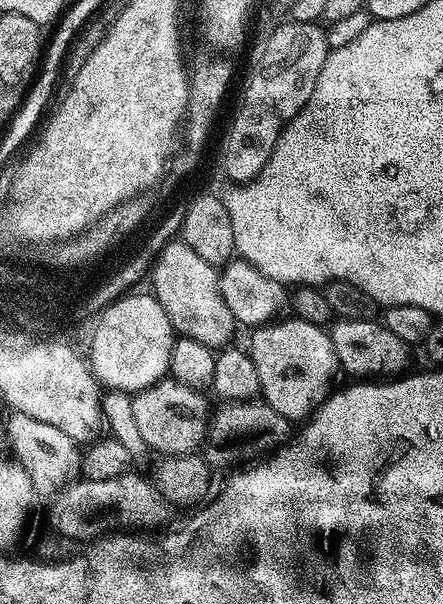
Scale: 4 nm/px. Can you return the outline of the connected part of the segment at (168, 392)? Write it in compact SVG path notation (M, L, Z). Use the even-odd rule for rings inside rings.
M165 378L144 388L141 392L132 396L134 402L134 418L138 422L139 433L149 444L153 453L164 456L187 456L195 453L205 443L210 419L210 407L203 391L199 388L182 386L182 382L171 378Z

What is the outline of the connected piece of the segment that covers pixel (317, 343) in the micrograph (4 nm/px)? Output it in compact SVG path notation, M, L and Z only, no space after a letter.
M297 318L283 320L271 324L261 324L251 333L250 355L254 362L254 370L258 370L260 396L263 403L278 410L278 414L282 414L289 422L297 422L296 420L300 419L303 421L305 418L311 417L316 409L328 399L334 388L332 379L335 378L336 372L338 373L338 365L332 337L323 327Z

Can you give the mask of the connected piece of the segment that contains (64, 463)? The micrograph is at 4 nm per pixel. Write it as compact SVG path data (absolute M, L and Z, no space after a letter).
M22 412L7 417L7 428L11 455L26 470L26 474L30 474L30 482L37 493L55 494L73 483L74 477L82 468L82 452L75 441L57 427L28 417Z

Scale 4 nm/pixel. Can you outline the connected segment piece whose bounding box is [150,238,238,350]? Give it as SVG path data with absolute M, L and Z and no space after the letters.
M176 238L166 244L152 267L151 280L151 291L166 310L173 329L180 336L190 336L194 338L194 342L202 342L214 350L220 350L238 331L236 319L232 317L226 301L222 299L217 265L194 254L194 250L190 250L190 246L186 246L183 240Z

